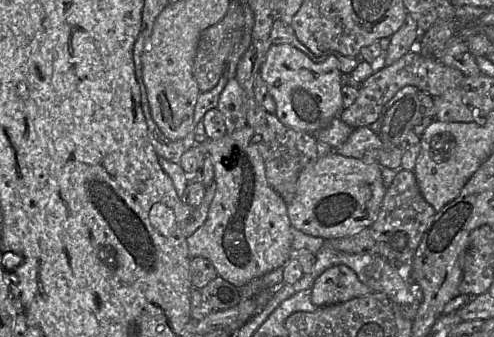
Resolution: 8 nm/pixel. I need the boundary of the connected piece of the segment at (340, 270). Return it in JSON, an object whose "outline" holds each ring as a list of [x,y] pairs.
{"outline":[[[335,265],[322,272],[314,281],[311,302],[325,307],[372,293],[362,284],[356,274],[344,265]]]}

